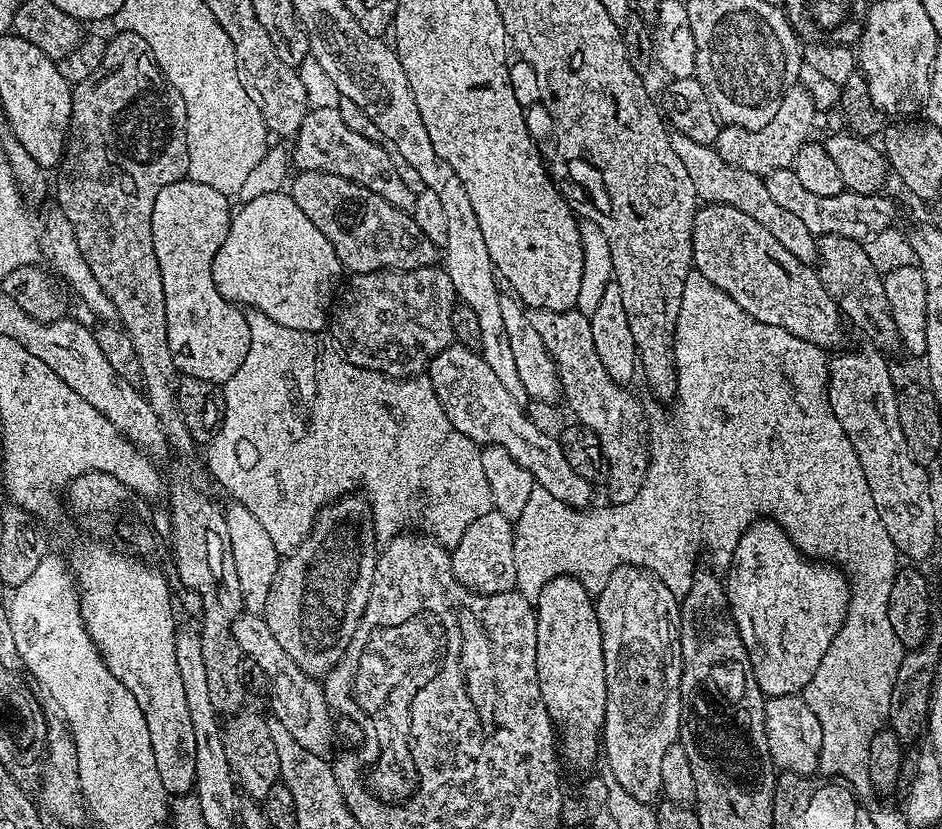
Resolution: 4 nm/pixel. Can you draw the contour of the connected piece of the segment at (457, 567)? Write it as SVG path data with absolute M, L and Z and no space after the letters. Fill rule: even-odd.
M495 510L482 514L475 522L470 522L470 530L462 534L462 542L451 549L454 578L472 592L482 594L502 594L515 589L513 521L507 520Z

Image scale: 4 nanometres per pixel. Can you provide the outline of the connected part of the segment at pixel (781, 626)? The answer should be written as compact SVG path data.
M761 518L747 528L742 534L742 538L738 538L738 546L732 550L732 558L726 569L726 591L728 593L728 611L732 613L734 622L738 626L738 634L746 646L746 654L750 654L750 666L754 670L754 678L765 697L794 696L803 693L818 670L818 662L822 662L822 658L830 650L830 642L834 642L838 630L844 624L844 619L848 613L848 601L852 599L848 577L831 563L817 562L802 555L780 525L767 518Z

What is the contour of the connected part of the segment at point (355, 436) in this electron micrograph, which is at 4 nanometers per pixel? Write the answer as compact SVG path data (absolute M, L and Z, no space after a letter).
M253 308L247 309L244 312L244 317L246 318L246 326L250 326L250 346L242 366L238 366L235 374L225 380L222 385L224 417L218 434L212 439L212 443L207 445L206 468L211 479L215 483L217 480L232 495L231 499L235 503L246 506L246 510L250 510L250 514L254 514L254 518L258 518L258 522L262 522L262 530L266 530L270 534L270 542L274 542L277 552L281 554L293 552L310 534L312 523L316 521L316 515L320 513L321 508L331 504L333 500L355 493L357 490L363 493L372 507L372 524L376 527L376 535L381 541L387 542L393 536L401 535L403 528L400 527L411 518L412 511L415 510L416 506L420 520L425 526L442 528L442 522L430 512L428 495L420 488L418 482L408 480L402 472L396 472L392 468L390 450L386 446L386 440L380 440L380 414L398 406L400 398L408 390L408 378L392 379L382 373L376 373L374 370L360 369L358 366L352 365L327 339L324 341L323 335L303 332L302 330L290 330L290 326L278 326L278 322L274 322L274 318L266 318L266 314L262 314Z

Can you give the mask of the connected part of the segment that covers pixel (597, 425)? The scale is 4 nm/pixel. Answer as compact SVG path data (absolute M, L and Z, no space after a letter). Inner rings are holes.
M541 308L531 309L528 317L556 364L562 400L568 403L569 410L576 415L573 417L579 423L598 434L598 442L608 467L607 499L613 505L630 502L630 498L642 490L648 469L648 440L645 433L644 436L640 433L644 428L644 412L639 402L627 392L629 389L625 385L614 382L614 378L606 374L598 358L598 350L594 350L594 334L589 317L577 310L555 312Z

